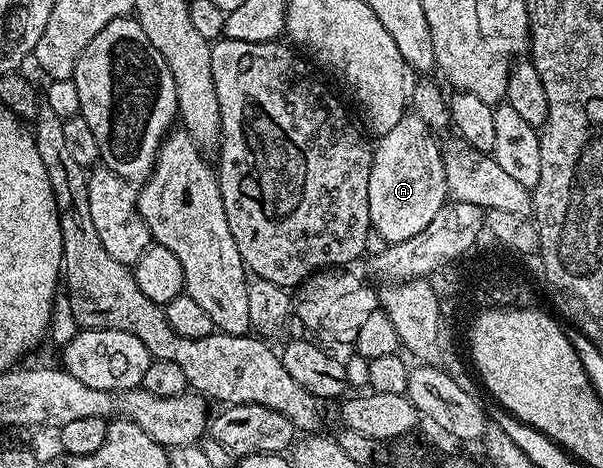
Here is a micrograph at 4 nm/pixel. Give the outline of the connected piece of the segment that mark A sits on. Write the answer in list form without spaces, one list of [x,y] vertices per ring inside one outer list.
[[[407,112],[374,145],[368,181],[369,221],[376,235],[378,232],[386,243],[409,240],[423,232],[448,201],[444,153],[435,138],[434,131],[418,114]]]

